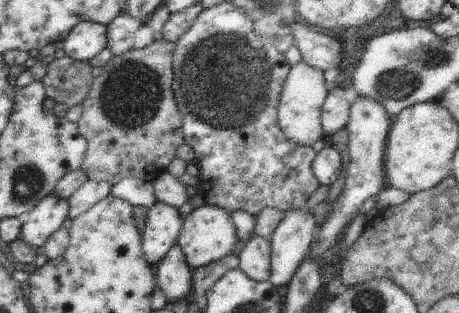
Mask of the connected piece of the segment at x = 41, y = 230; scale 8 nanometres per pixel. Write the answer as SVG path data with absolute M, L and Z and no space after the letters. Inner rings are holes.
M49 194L29 213L21 228L20 238L33 247L41 247L67 219L70 203L68 200Z

